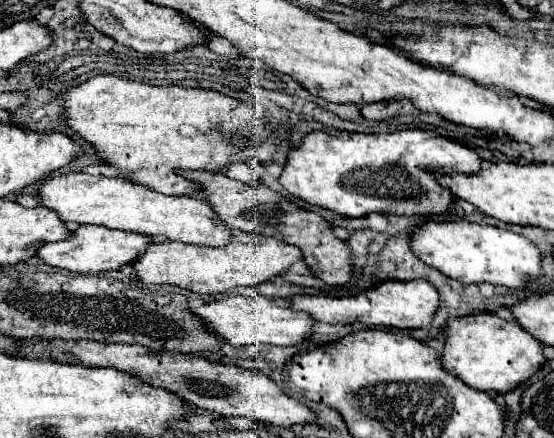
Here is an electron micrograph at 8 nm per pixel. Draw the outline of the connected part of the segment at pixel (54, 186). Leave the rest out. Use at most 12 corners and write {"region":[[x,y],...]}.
{"region":[[68,172],[38,194],[64,222],[226,246],[206,200]]}

